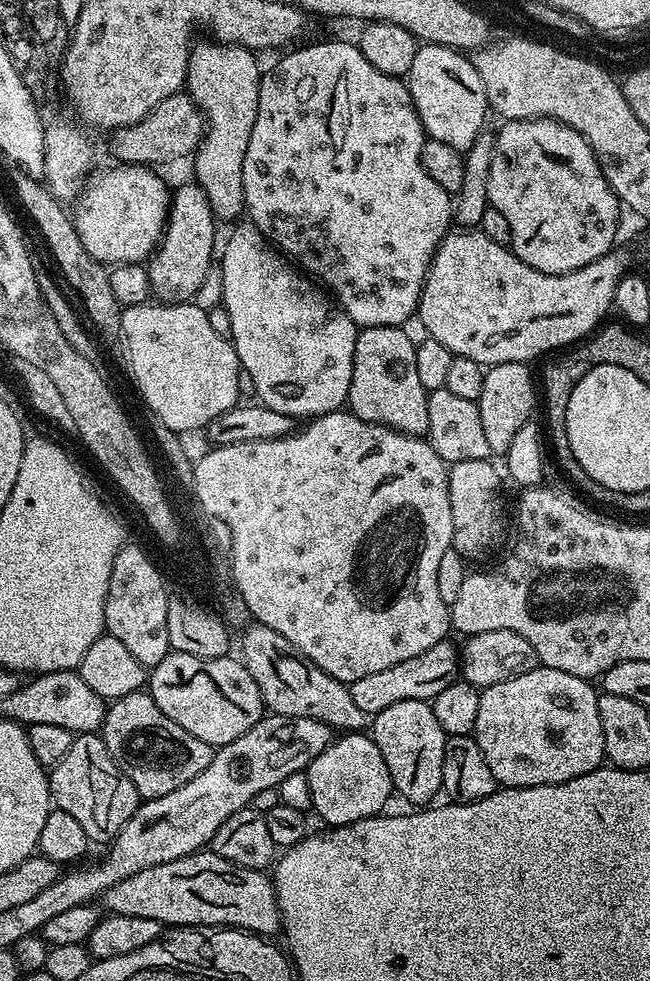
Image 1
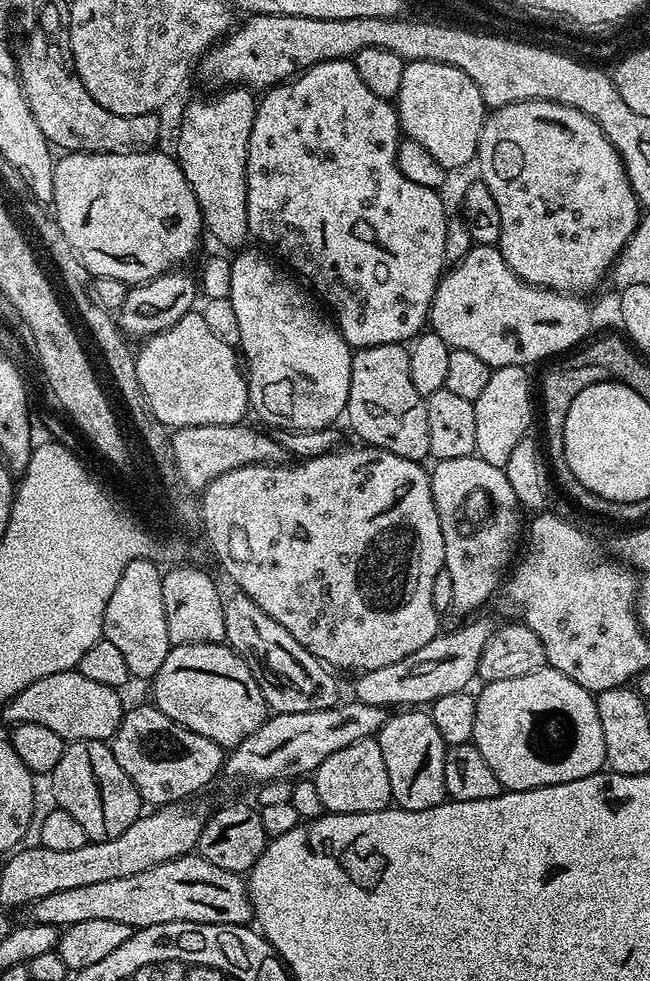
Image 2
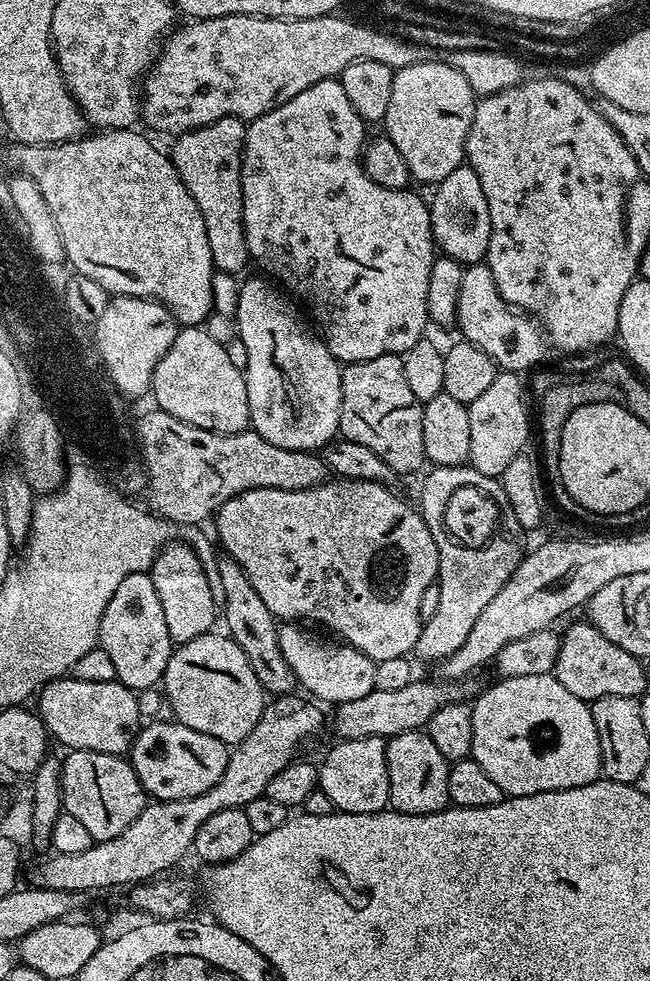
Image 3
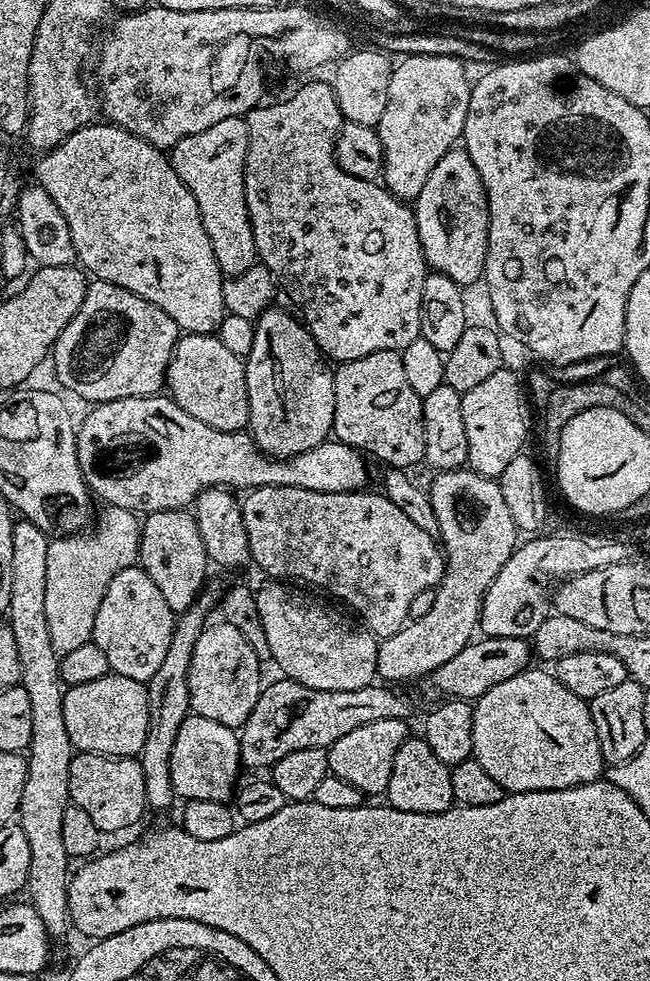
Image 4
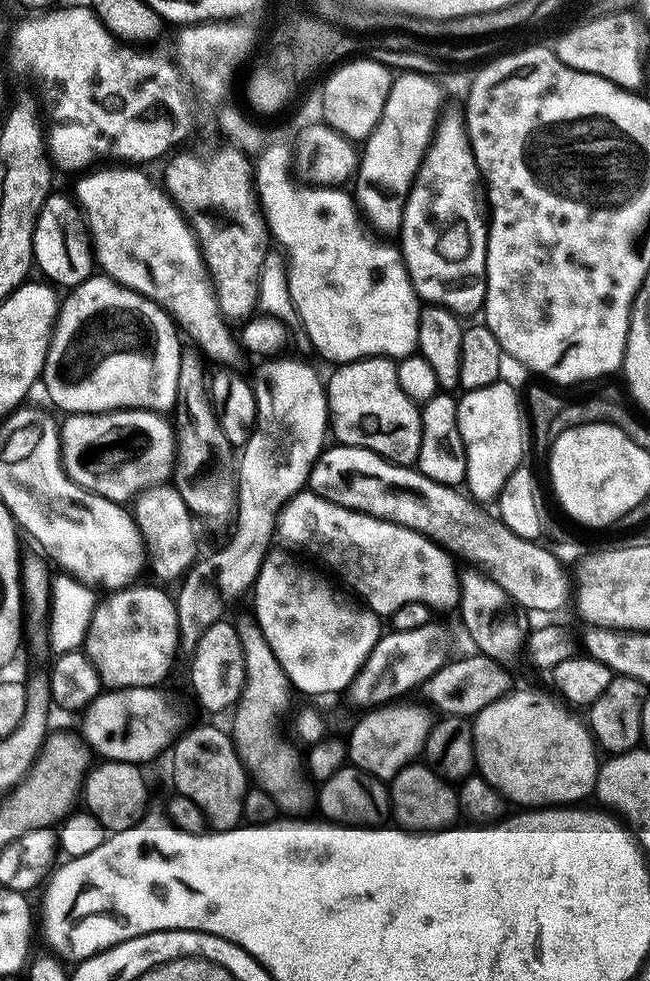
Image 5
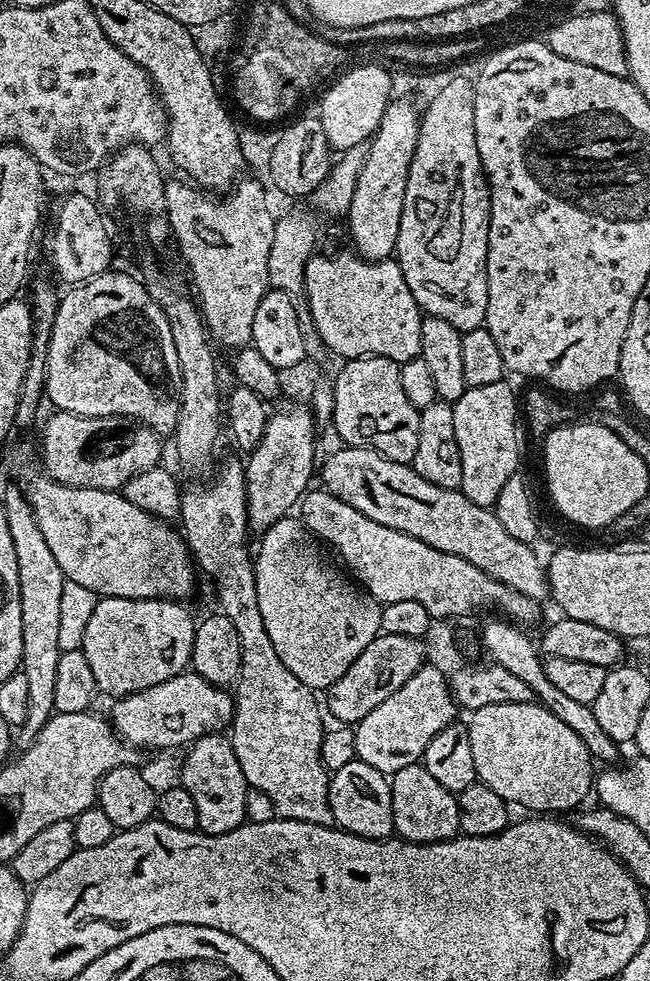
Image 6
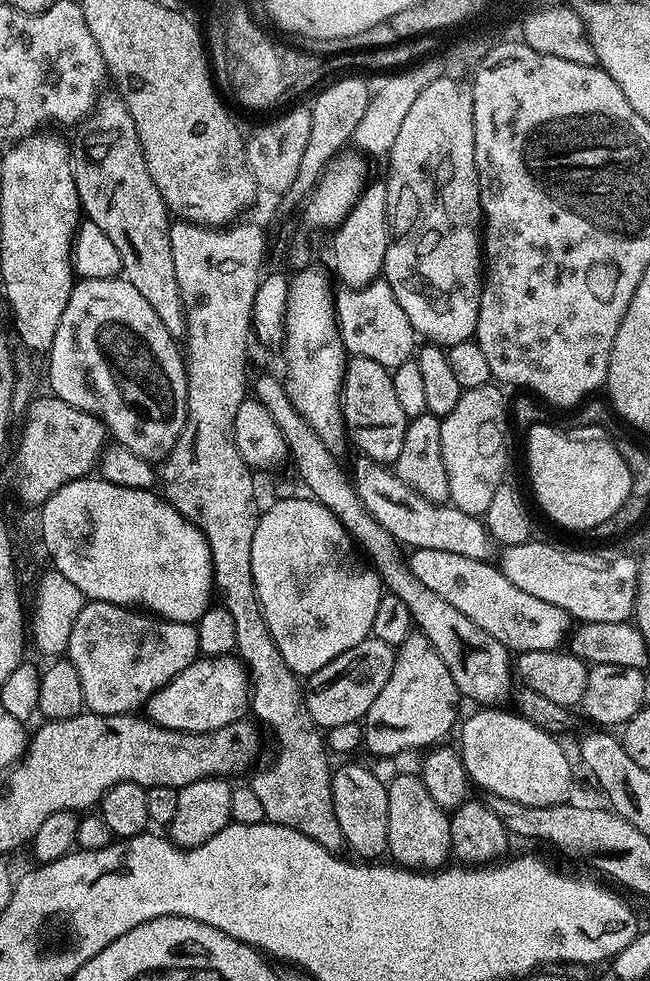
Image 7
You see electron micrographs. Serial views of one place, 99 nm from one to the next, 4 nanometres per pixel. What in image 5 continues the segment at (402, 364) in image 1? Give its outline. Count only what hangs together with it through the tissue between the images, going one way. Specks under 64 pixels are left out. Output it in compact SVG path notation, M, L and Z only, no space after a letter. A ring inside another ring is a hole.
M367 356L365 360L351 360L335 369L332 377L327 377L328 415L330 432L339 443L358 446L388 460L391 464L415 465L422 446L422 422L417 401L412 400L402 386L398 386L397 361L386 356Z

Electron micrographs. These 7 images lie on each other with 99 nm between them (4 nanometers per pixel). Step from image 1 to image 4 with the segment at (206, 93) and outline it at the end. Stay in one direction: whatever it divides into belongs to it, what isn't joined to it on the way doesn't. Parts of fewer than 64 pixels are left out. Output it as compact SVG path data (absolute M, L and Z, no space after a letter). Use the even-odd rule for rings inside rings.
M238 116L226 118L217 125L210 126L210 130L202 130L202 134L182 138L170 150L172 173L184 184L188 193L194 198L194 202L198 204L200 221L206 230L206 238L210 238L210 250L214 250L214 258L218 262L221 273L228 278L242 275L258 260L244 193L244 163L247 153L248 121Z

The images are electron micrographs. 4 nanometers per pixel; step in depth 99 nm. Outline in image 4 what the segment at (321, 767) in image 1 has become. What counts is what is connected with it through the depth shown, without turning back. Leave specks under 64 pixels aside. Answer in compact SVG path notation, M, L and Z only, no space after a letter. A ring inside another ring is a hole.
M386 718L382 722L366 722L366 726L358 726L358 730L350 730L350 734L338 738L338 742L334 742L331 748L327 749L329 773L357 788L362 794L387 793L396 751L410 736L408 726L403 720Z

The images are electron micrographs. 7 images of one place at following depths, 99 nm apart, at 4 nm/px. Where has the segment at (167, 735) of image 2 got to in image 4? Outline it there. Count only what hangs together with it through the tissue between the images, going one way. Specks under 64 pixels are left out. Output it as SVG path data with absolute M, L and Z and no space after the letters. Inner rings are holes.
M190 714L174 738L174 750L170 754L170 782L173 793L181 801L201 800L223 804L233 799L237 791L236 779L242 773L240 763L240 738L233 729L208 718Z

